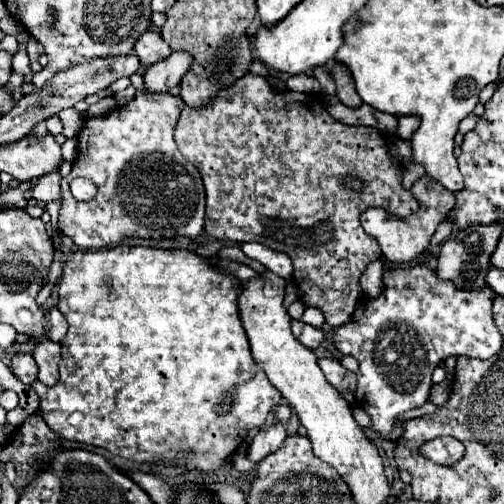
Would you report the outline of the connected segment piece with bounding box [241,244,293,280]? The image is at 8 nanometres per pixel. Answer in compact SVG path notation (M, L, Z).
M243 244L241 250L261 262L263 266L267 266L271 272L275 272L277 276L285 278L285 280L291 280L293 278L293 270L291 270L291 258L287 254L281 254L281 252L275 252L263 244Z

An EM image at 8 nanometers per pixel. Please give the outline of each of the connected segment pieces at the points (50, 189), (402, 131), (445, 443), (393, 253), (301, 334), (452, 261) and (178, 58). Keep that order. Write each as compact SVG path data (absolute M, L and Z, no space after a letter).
M51 172L39 178L37 186L33 188L33 198L39 202L61 202L61 186L59 186L59 172Z
M399 116L399 136L403 140L409 140L413 136L413 132L419 128L421 120L417 116Z
M439 436L427 440L425 446L419 446L419 454L441 466L453 466L455 462L459 462L459 458L463 458L463 450L463 442L451 436Z
M427 174L413 184L413 196L419 202L419 210L407 218L393 216L381 208L369 208L361 214L361 226L365 228L367 234L377 238L381 252L383 252L383 258L391 264L407 264L407 262L415 260L421 252L425 252L431 236L435 234L435 230L439 226L439 222L445 220L447 212L455 204L455 194L447 192L439 182L433 182Z
M293 320L291 322L291 328L293 328L293 336L307 348L317 348L323 340L325 340L325 332L317 326L311 326L311 324L305 324L301 320Z
M487 224L487 226L469 226L467 230L459 230L449 240L441 244L441 252L437 258L437 276L441 280L449 280L455 288L483 288L487 286L485 276L491 268L491 254L497 248L499 236L503 232L501 224Z
M171 52L169 58L149 66L143 74L147 92L169 92L169 88L177 86L191 68L191 54L187 52Z

